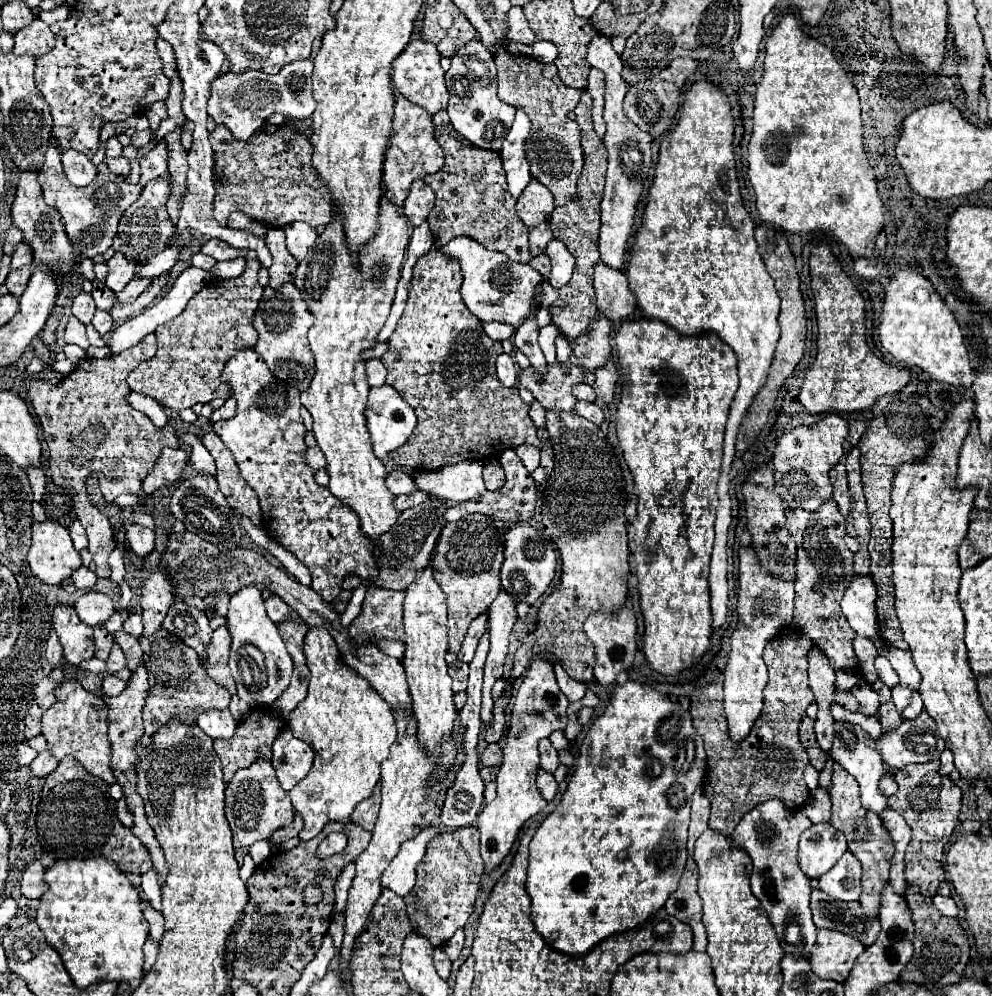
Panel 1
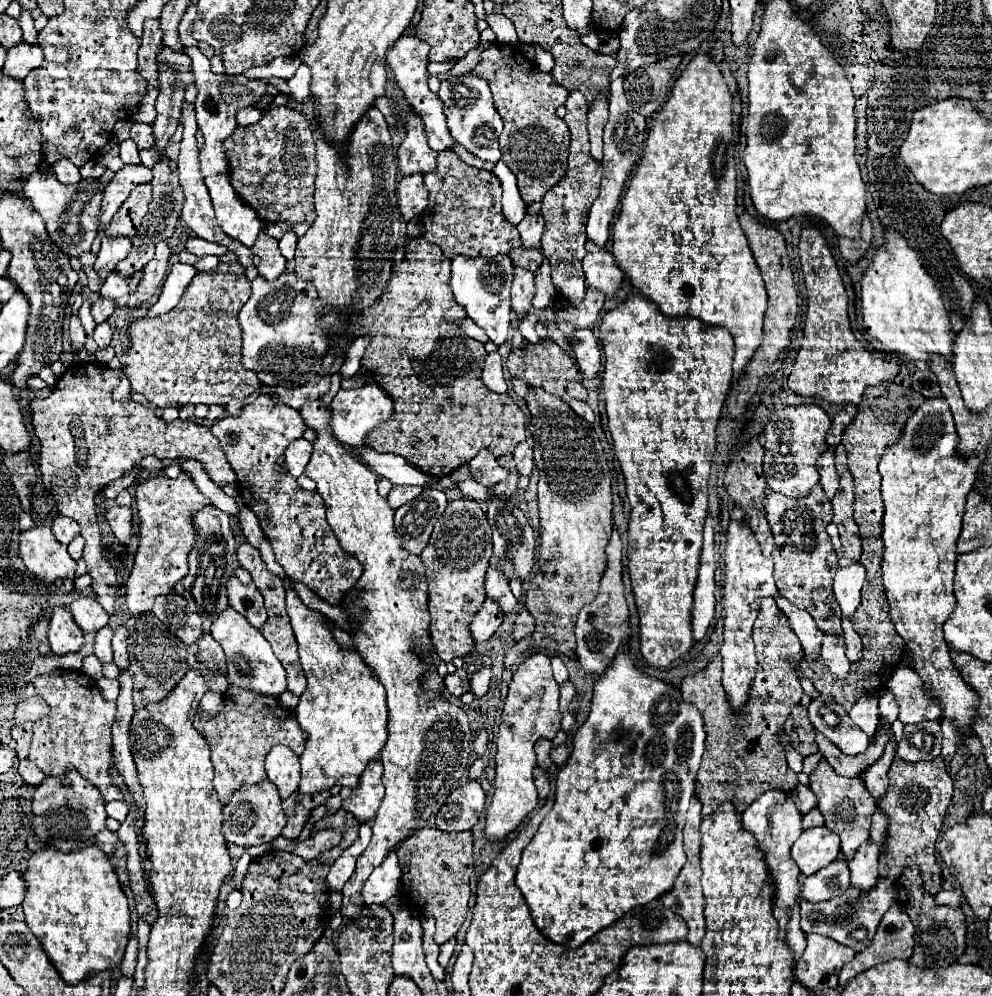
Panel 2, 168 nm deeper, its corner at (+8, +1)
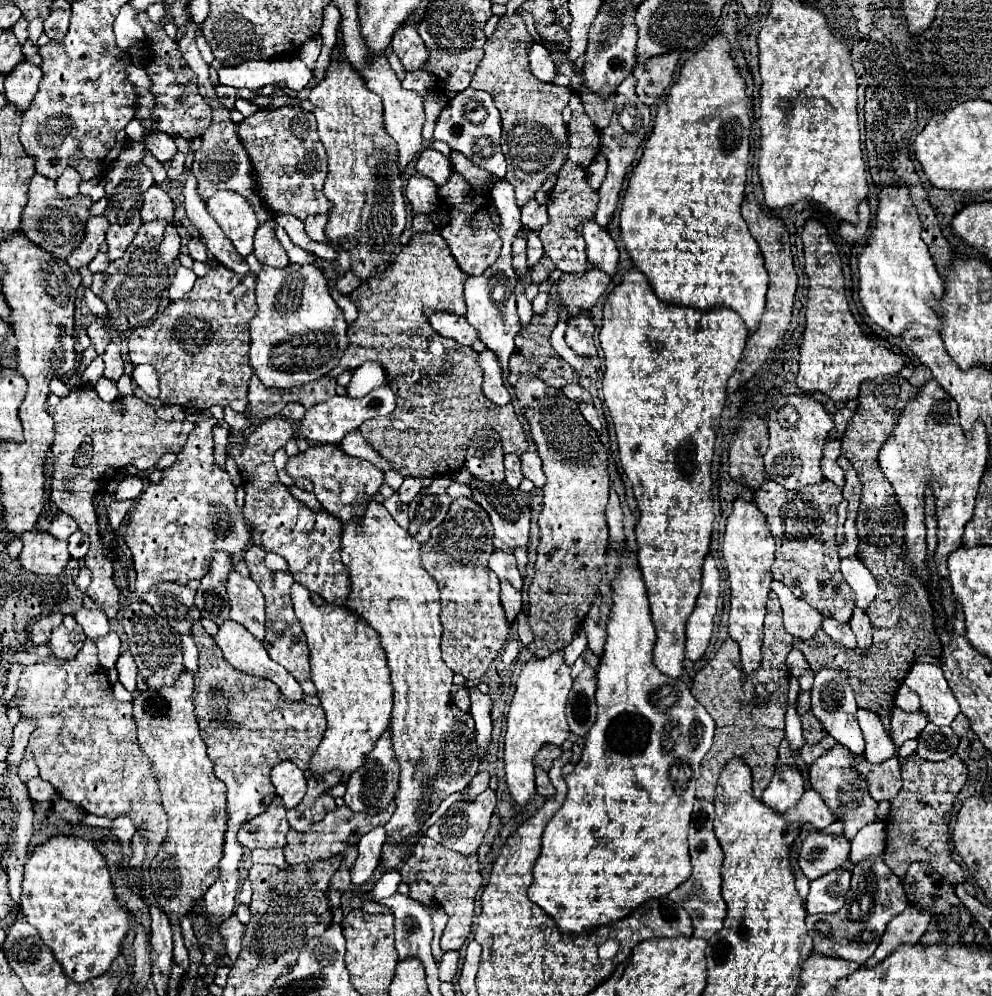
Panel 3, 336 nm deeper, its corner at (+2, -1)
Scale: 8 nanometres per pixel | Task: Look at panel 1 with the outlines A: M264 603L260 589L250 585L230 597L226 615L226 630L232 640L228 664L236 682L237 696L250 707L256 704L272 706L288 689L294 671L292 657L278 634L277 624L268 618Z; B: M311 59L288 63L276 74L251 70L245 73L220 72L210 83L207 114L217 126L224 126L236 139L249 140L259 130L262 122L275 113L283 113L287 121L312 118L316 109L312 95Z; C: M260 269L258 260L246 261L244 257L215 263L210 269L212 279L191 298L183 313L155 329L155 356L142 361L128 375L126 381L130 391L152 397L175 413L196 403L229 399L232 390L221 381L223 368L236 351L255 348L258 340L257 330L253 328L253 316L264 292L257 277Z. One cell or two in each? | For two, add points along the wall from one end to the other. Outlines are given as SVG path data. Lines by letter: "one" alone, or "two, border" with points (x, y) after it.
A: one
B: one
C: two, border (246, 261), (239, 275), (233, 278), (212, 278)

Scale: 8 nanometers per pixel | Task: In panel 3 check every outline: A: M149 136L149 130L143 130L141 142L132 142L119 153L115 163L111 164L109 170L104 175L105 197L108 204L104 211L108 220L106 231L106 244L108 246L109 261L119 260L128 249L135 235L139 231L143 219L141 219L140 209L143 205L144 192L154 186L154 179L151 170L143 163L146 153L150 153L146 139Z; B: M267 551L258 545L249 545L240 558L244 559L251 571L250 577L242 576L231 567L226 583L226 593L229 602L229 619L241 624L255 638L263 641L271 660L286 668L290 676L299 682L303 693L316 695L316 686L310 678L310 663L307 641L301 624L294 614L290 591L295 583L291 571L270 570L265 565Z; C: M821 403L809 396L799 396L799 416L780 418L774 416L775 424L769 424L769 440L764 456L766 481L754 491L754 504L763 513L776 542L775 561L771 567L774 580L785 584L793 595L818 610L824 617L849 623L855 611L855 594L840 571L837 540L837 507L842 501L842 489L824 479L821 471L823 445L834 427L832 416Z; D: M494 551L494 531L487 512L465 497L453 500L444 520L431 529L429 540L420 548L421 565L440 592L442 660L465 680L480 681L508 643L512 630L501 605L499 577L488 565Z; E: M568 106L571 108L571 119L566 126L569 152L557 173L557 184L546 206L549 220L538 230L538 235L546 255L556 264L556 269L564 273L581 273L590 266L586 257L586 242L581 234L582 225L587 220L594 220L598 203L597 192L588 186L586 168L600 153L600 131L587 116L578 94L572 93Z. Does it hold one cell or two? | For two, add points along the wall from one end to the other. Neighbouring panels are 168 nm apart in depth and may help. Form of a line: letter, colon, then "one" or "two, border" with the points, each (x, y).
A: one
B: two, border (250, 576), (264, 599), (265, 632), (262, 640)
C: two, border (767, 479), (789, 489), (814, 484), (824, 479)
D: one
E: one

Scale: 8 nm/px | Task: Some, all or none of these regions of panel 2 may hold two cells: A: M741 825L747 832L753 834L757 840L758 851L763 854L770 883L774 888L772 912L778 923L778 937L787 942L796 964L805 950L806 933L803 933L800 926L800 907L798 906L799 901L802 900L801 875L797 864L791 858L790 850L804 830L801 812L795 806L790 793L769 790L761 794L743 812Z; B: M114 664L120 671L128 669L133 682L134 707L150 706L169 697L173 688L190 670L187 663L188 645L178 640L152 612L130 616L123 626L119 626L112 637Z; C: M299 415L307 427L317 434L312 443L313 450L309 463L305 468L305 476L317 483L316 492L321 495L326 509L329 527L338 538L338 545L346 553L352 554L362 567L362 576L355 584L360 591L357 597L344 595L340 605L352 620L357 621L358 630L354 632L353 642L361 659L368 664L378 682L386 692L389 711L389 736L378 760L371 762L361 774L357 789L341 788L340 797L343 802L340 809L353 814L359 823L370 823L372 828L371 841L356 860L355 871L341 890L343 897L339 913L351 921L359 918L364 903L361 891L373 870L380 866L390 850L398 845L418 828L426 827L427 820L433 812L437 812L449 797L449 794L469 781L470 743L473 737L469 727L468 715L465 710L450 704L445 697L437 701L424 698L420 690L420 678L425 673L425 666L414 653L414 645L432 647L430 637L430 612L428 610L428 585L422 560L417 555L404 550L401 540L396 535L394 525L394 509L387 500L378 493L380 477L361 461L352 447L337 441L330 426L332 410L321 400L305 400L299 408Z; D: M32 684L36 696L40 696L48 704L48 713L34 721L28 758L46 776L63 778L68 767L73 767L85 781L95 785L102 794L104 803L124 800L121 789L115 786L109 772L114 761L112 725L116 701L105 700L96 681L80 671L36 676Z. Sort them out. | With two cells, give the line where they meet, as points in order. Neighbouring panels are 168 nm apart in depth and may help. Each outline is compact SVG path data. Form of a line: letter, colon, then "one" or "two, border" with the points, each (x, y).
A: two, border (797, 905), (789, 913), (786, 940)
B: two, border (124, 625), (128, 631), (128, 668)
C: two, border (378, 759), (383, 769), (381, 782), (384, 793), (374, 818), (369, 822)
D: one

